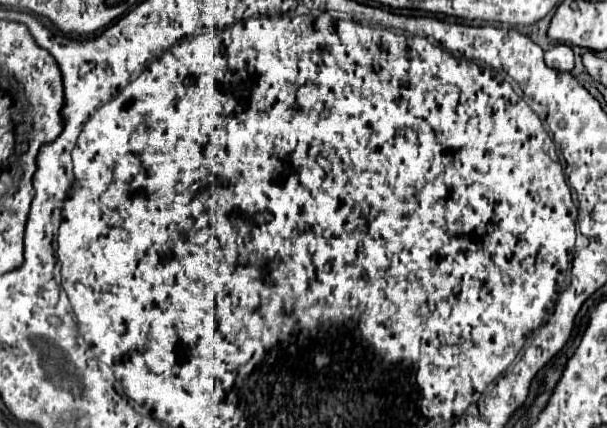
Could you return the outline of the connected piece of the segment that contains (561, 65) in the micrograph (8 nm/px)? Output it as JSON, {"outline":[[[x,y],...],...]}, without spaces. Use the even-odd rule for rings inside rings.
{"outline":[[[553,45],[545,53],[545,63],[555,71],[571,71],[573,69],[573,51],[567,45]]]}

